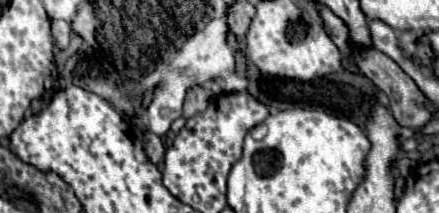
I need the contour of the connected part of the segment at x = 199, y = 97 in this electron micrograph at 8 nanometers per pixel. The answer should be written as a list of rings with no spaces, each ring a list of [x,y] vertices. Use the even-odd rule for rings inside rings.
[[[200,84],[192,86],[188,90],[188,94],[186,94],[186,100],[184,100],[184,118],[190,118],[196,112],[202,112],[208,106],[212,96],[214,94],[212,94],[212,90],[208,86],[200,86]]]

